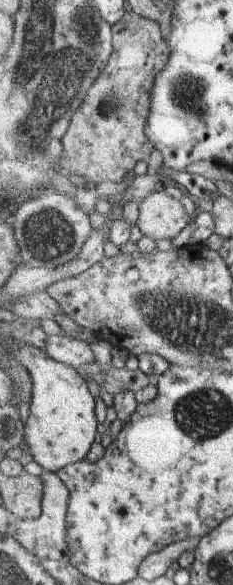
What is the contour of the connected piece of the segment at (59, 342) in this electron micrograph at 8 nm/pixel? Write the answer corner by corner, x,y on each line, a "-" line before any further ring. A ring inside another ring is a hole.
66,333
49,336
45,352
56,361
78,368
86,363
95,363
96,355
89,343
78,341

